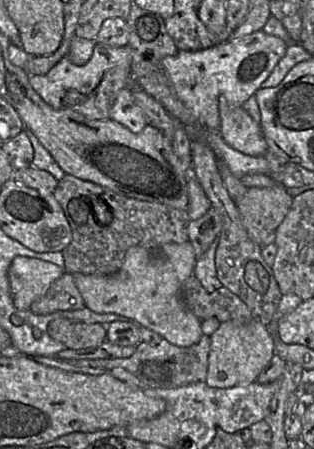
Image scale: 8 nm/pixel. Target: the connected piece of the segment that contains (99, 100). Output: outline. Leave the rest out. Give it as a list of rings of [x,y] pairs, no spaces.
[[[96,42],[90,60],[78,66],[63,57],[47,73],[30,75],[29,83],[55,109],[72,109],[88,119],[110,119],[111,106],[120,90],[130,81],[133,51],[130,45],[112,47]]]

